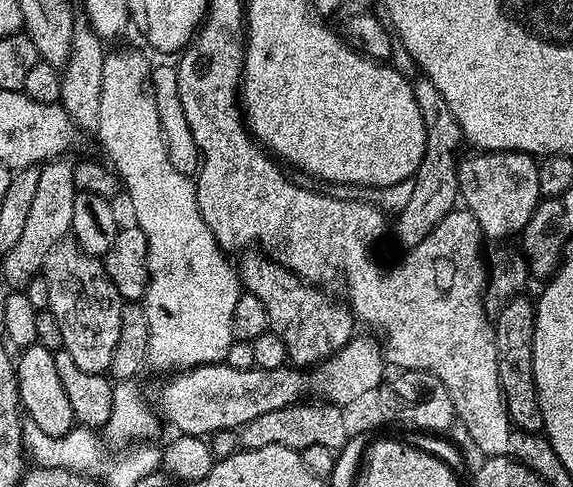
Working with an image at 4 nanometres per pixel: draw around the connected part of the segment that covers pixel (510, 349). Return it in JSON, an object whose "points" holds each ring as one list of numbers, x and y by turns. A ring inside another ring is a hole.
{"points":[[516,295,502,302,503,310,494,314,493,328,497,347,497,379,511,422,526,433,543,433,541,403,533,375,533,335,535,334,535,301,527,295]]}

